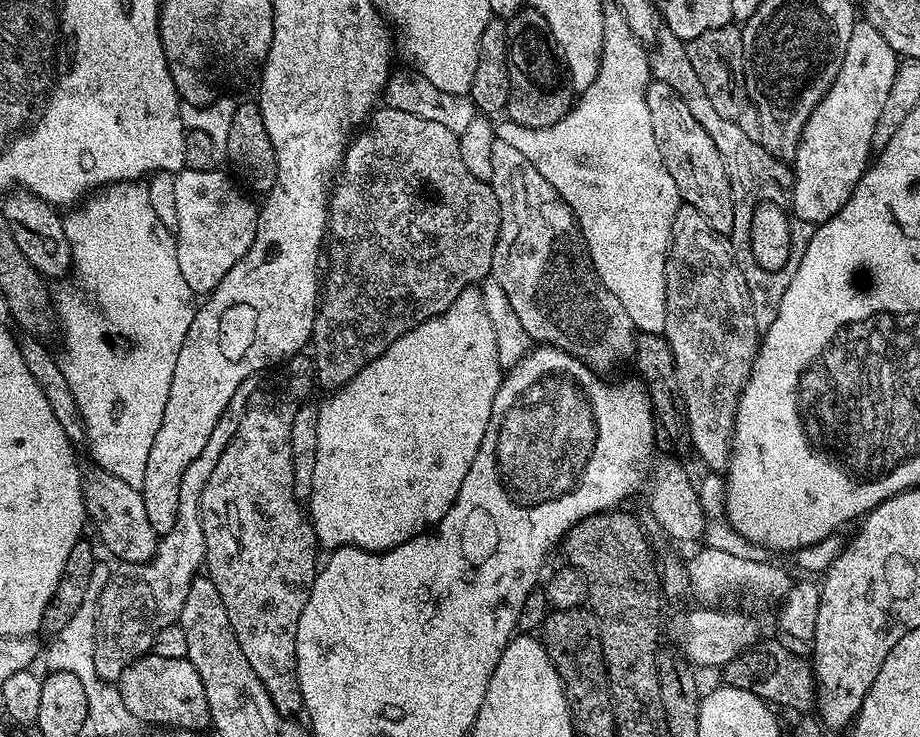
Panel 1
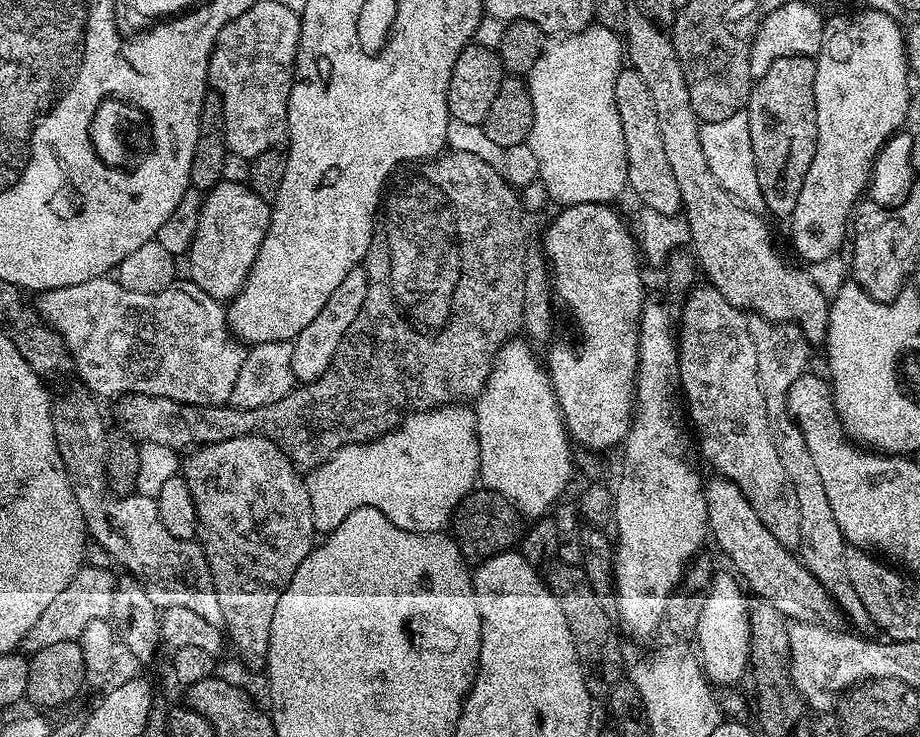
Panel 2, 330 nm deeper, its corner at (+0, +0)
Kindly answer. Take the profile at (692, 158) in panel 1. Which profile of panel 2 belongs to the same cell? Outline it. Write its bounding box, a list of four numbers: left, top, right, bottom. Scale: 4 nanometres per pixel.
[614,66,682,217]

